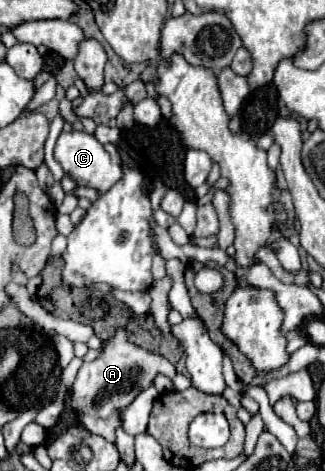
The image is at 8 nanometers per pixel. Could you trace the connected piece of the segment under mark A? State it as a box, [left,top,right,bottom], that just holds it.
[71,328,177,444]

